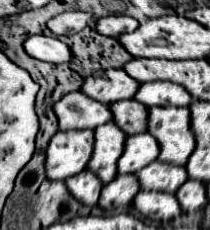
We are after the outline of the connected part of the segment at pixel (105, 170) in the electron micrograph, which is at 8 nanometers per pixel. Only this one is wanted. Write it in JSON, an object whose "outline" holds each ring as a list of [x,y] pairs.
{"outline":[[[107,122],[95,130],[95,150],[87,164],[103,184],[109,184],[117,176],[117,160],[123,154],[125,132],[115,124]]]}

